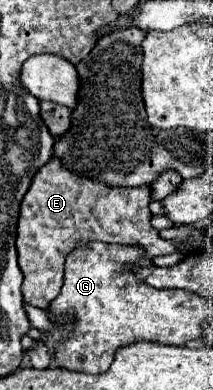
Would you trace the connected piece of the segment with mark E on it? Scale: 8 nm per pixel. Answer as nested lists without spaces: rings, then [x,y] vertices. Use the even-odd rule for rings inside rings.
[[[50,159],[46,167],[42,167],[36,175],[34,181],[22,199],[22,209],[20,209],[20,219],[18,219],[18,237],[16,237],[16,249],[18,249],[18,265],[24,273],[24,283],[22,283],[22,295],[24,301],[46,309],[50,301],[60,293],[62,287],[62,273],[64,273],[64,259],[66,255],[82,241],[104,241],[104,243],[122,243],[122,245],[142,245],[146,249],[146,259],[140,263],[140,267],[150,265],[152,257],[158,255],[170,255],[186,249],[178,249],[176,241],[166,241],[158,235],[158,231],[150,225],[150,191],[148,187],[134,187],[134,189],[110,189],[98,181],[78,181],[72,173],[66,173],[58,161]]]

